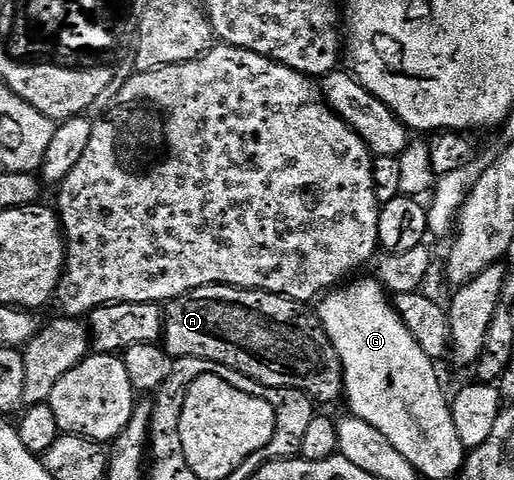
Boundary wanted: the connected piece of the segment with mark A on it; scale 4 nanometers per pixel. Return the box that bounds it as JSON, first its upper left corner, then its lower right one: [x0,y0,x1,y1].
[163,284,343,404]

